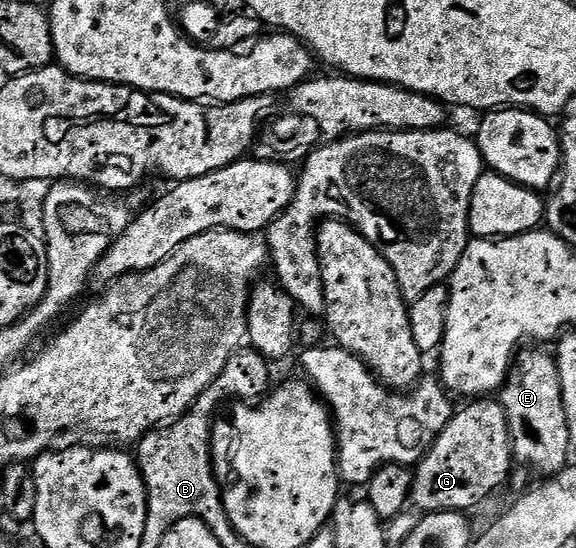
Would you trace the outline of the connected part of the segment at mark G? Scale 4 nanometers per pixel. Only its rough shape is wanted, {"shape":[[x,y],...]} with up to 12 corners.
{"shape":[[475,399],[414,466],[411,501],[471,511],[513,466],[509,423]]}

